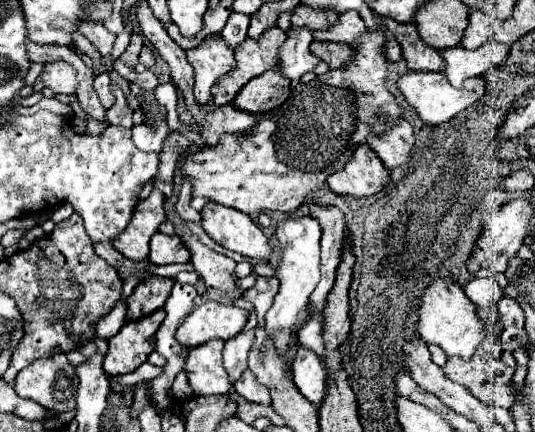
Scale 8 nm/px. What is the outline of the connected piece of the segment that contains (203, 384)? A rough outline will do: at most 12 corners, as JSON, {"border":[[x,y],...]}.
{"border":[[223,340],[187,350],[189,384],[195,394],[231,390],[221,360]]}

